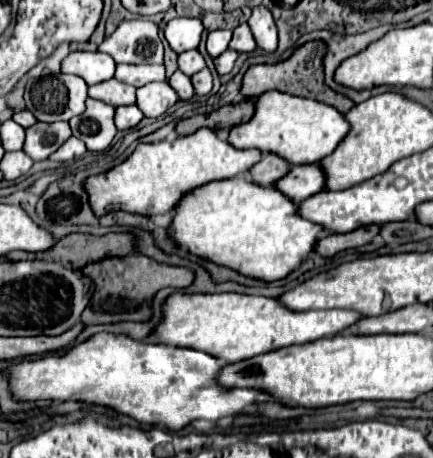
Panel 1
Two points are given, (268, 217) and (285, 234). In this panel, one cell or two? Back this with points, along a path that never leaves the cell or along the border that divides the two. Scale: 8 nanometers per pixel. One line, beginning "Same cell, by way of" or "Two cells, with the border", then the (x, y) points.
Same cell, by way of (277, 226)

